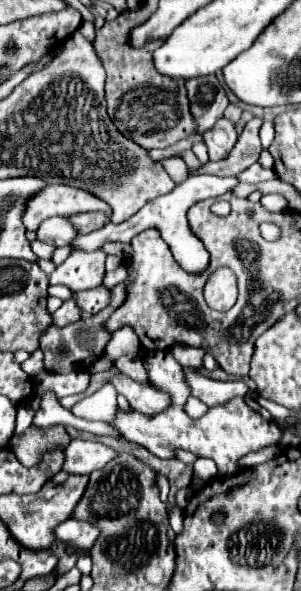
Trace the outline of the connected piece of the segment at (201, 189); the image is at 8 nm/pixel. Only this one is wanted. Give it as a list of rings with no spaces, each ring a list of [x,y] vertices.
[[[195,175],[189,177],[187,181],[183,181],[181,185],[177,185],[171,193],[165,193],[157,199],[153,199],[149,205],[145,205],[145,209],[139,209],[139,213],[135,213],[133,217],[129,217],[123,223],[107,223],[101,229],[95,229],[87,235],[79,233],[73,241],[71,241],[71,249],[73,251],[97,251],[101,249],[107,241],[121,241],[121,243],[129,243],[137,233],[145,231],[147,227],[155,227],[161,231],[165,243],[171,247],[171,253],[175,257],[175,261],[179,263],[181,269],[185,269],[187,273],[203,273],[205,267],[209,265],[209,253],[205,251],[205,245],[201,245],[201,241],[191,233],[189,225],[187,225],[187,209],[189,205],[209,199],[209,197],[219,197],[227,191],[231,191],[237,185],[235,177],[213,177],[213,175]]]

